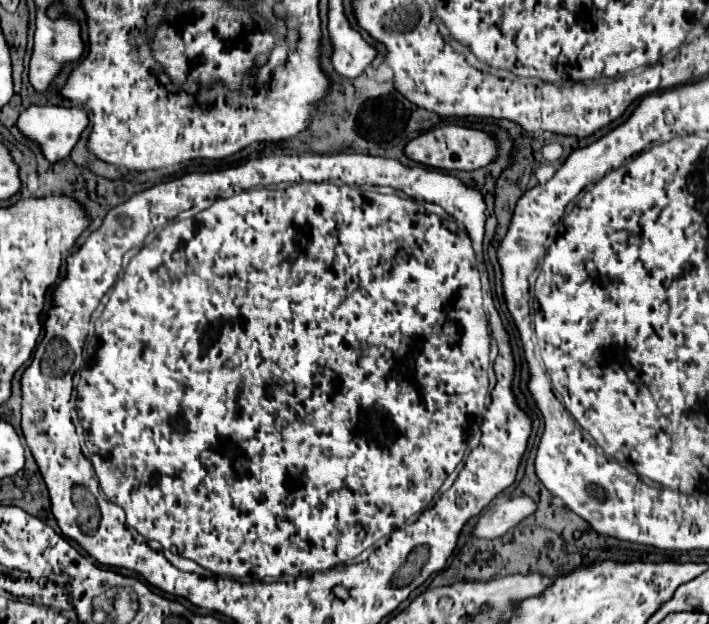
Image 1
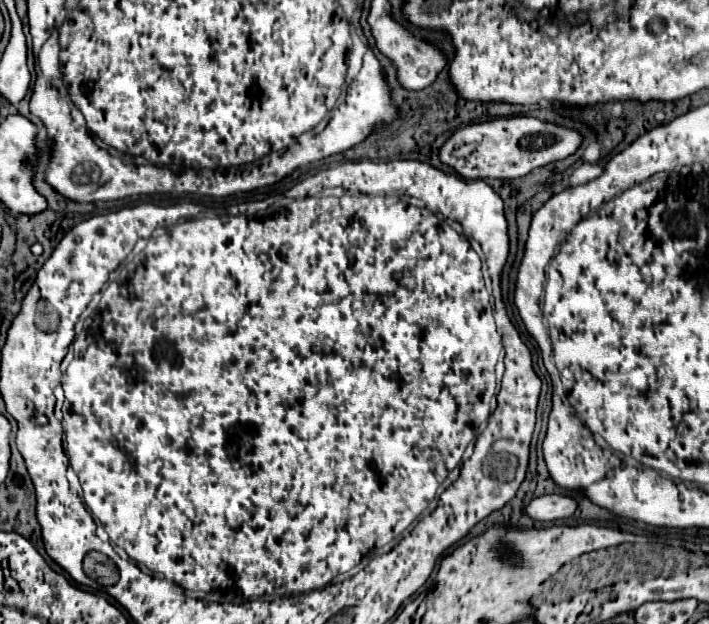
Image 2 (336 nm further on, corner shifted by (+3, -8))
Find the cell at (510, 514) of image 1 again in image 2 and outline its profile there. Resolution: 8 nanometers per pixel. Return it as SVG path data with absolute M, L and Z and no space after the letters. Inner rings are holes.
M547 494L533 498L525 508L523 514L537 520L537 522L553 522L561 518L569 518L577 508L577 502L567 496Z

